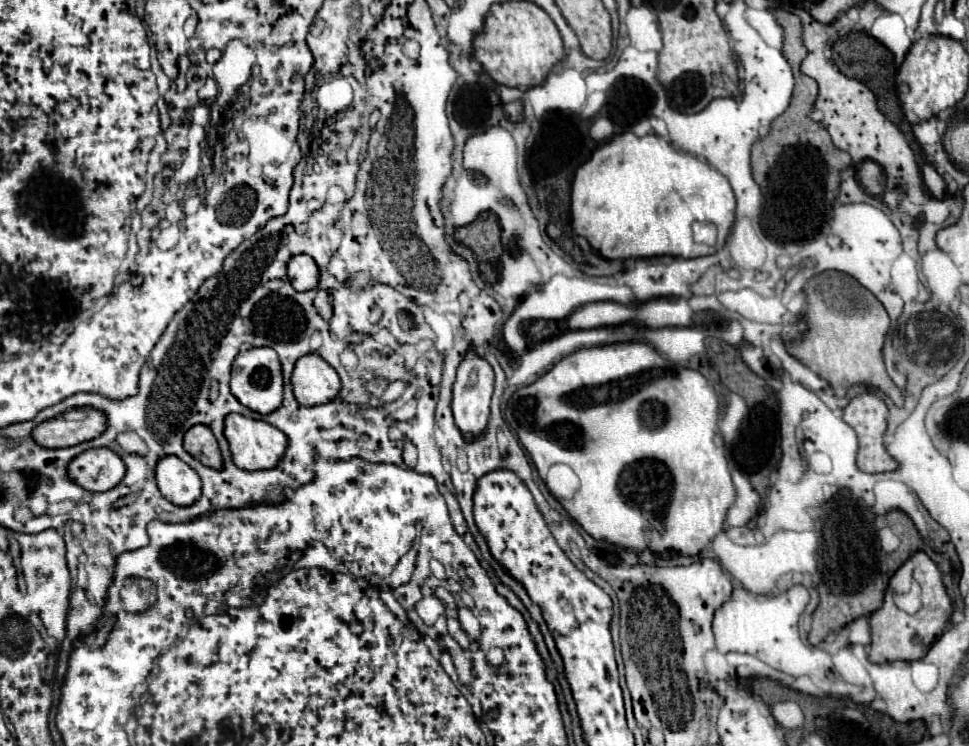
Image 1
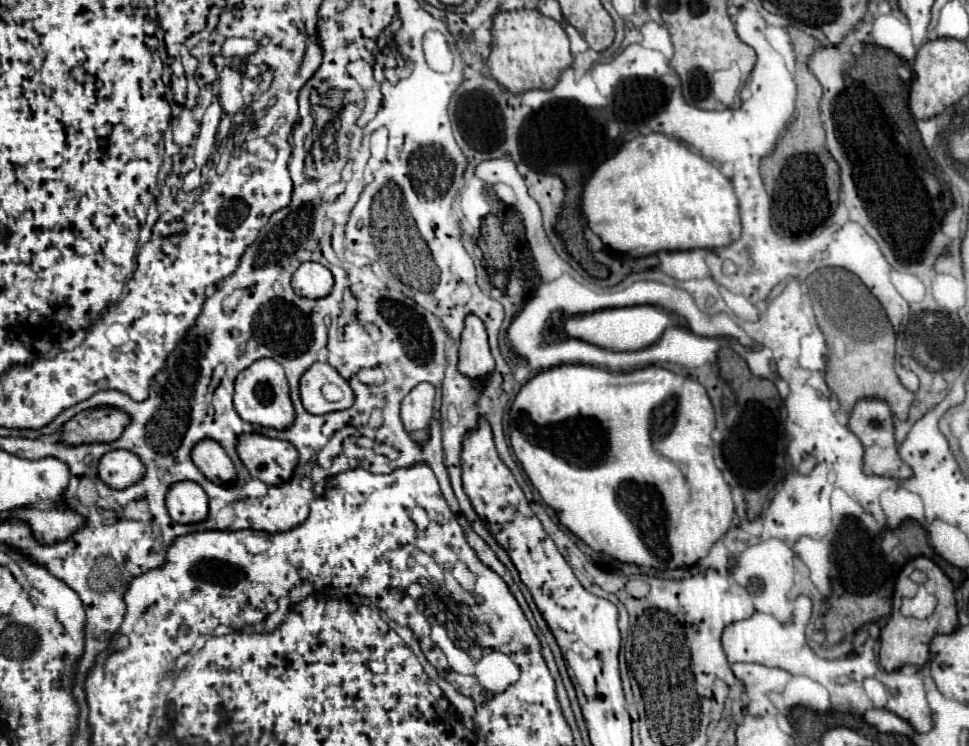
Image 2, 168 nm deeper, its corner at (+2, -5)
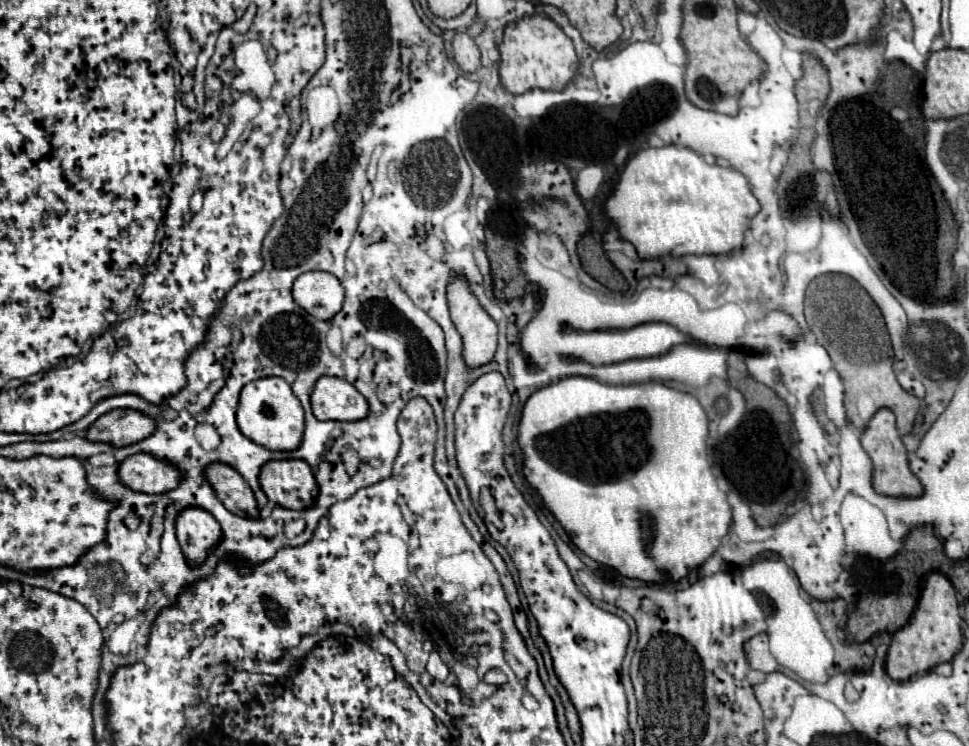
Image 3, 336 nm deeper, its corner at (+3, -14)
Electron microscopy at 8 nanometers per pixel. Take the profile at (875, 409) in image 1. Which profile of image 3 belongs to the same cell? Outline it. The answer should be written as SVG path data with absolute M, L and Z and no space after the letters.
M882 408L876 412L876 416L870 420L868 428L862 434L862 448L868 452L868 456L874 462L874 490L882 496L896 496L896 498L918 498L922 496L922 484L920 480L910 472L908 468L908 454L902 444L902 438L896 430L896 418L894 412L888 408Z

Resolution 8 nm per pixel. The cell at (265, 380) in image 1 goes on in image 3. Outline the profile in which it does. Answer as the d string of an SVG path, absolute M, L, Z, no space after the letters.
M270 376L254 380L242 388L240 404L236 412L240 432L252 442L272 450L272 452L290 452L300 446L304 434L304 410L300 400L294 396L290 384L282 378Z

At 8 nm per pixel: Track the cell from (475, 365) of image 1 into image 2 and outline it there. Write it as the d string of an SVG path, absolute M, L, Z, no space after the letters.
M469 315L459 343L459 365L457 369L475 381L477 387L485 387L481 379L495 371L495 361L487 345L487 331L479 317Z

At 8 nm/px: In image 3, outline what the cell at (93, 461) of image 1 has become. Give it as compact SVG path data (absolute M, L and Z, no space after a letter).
M144 452L128 456L120 464L118 474L122 484L126 484L136 492L146 492L146 494L170 492L182 480L182 472L176 464L168 460L158 460L152 454Z

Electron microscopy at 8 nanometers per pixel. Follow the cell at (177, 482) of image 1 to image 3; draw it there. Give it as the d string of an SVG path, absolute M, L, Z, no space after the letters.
M186 508L178 514L176 536L188 566L196 568L196 564L204 564L212 548L220 544L222 528L210 512L204 512L202 508Z

